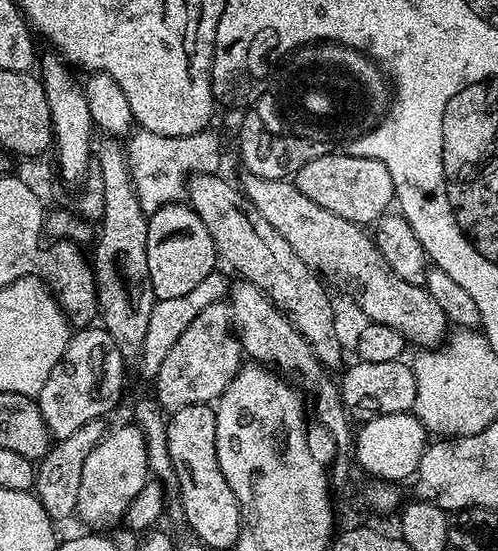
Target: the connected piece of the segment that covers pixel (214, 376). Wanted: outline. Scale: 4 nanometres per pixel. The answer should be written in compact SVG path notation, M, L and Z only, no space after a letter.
M224 301L209 305L186 325L182 337L166 353L154 380L154 398L168 413L199 403L211 404L228 388L241 366L242 348L232 325L231 306Z

